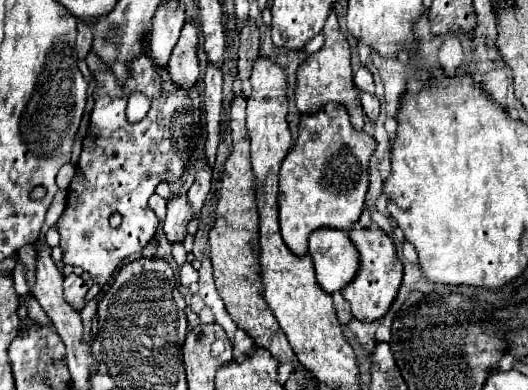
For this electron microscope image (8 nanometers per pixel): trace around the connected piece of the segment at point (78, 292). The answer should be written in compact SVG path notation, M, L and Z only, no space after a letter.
M69 274L69 276L65 278L65 300L67 300L73 308L81 310L81 308L83 308L83 298L85 298L85 294L87 294L87 284L85 284L85 280L83 280L81 276L77 276L77 274Z

